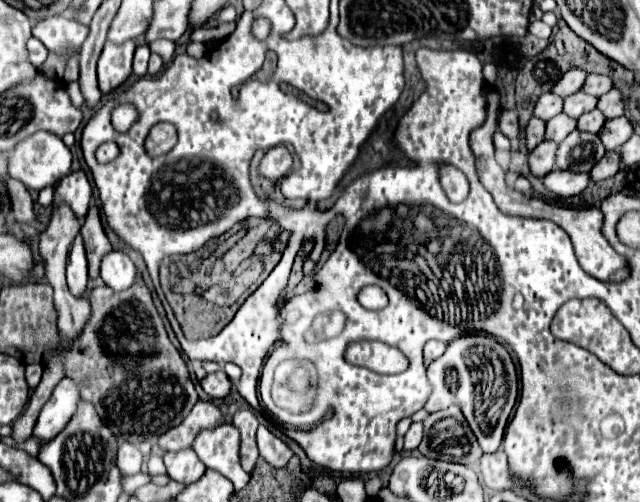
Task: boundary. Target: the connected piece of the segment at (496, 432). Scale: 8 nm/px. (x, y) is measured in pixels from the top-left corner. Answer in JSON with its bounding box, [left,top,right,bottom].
[424,336,518,452]

